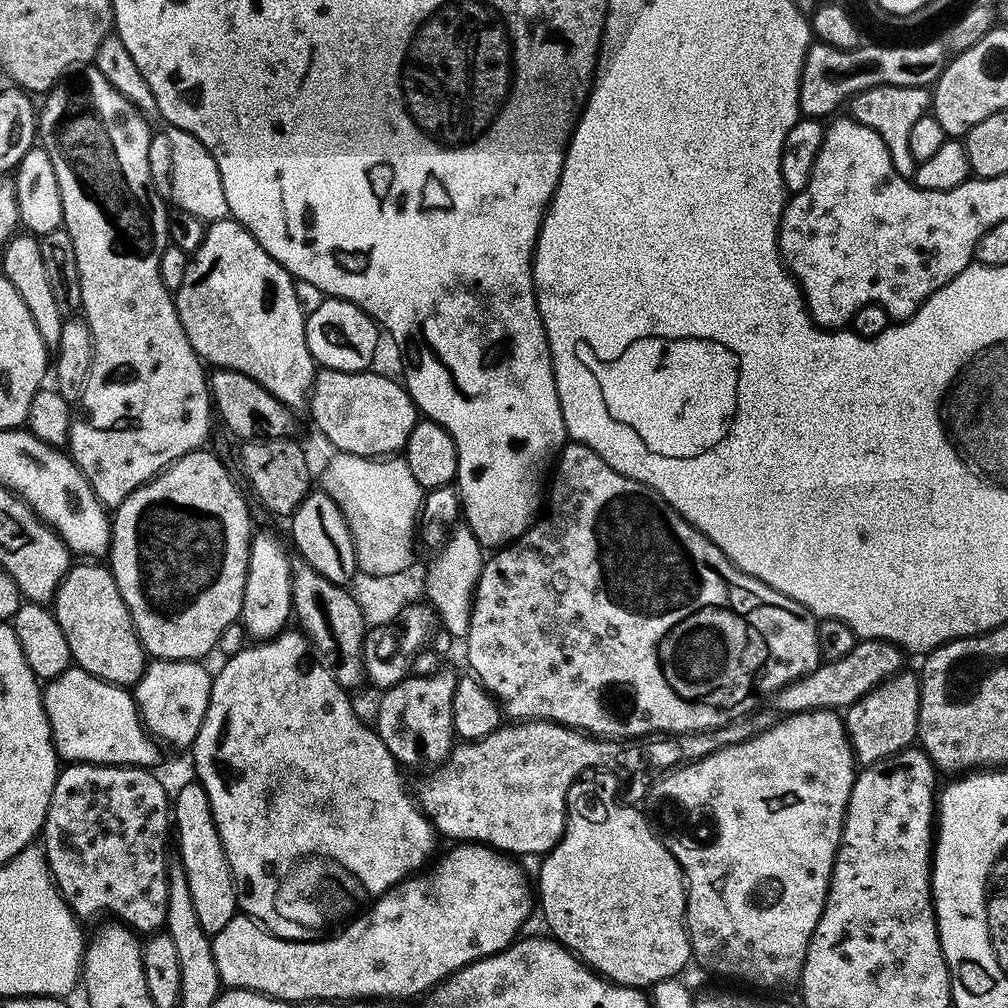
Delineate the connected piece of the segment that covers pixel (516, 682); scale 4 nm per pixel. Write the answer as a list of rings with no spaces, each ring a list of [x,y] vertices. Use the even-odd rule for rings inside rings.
[[[572,442],[563,449],[550,480],[550,492],[551,488],[552,505],[548,513],[545,516],[543,513],[532,527],[525,530],[524,535],[493,551],[496,553],[483,561],[481,576],[472,597],[467,634],[469,660],[466,664],[481,685],[499,701],[503,711],[512,715],[509,717],[520,722],[552,720],[556,724],[581,729],[597,738],[648,738],[653,734],[700,732],[743,719],[749,713],[747,710],[757,704],[756,695],[775,695],[790,681],[813,672],[822,662],[817,636],[819,621],[808,608],[743,572],[713,540],[693,528],[651,488],[639,484],[633,477],[615,472],[585,444]]]

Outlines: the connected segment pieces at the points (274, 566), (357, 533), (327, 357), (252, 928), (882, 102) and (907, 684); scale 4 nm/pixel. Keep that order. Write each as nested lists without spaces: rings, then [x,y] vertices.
[[[257,531],[248,551],[247,587],[244,588],[240,624],[253,641],[263,642],[279,635],[292,614],[291,559],[281,542],[270,532]]]
[[[336,452],[333,455],[333,460],[329,462],[324,468],[324,473],[319,474],[318,480],[322,485],[322,491],[329,500],[333,500],[336,505],[342,510],[344,520],[348,523],[348,532],[352,535],[352,545],[356,547],[356,562],[361,573],[370,576],[378,575],[392,575],[398,574],[400,571],[406,569],[413,563],[412,558],[412,539],[413,542],[418,536],[418,521],[420,519],[420,510],[424,504],[425,489],[421,488],[420,483],[414,478],[414,474],[410,474],[410,466],[403,458],[373,458],[371,456],[355,456],[349,452]]]
[[[325,297],[305,317],[307,349],[319,367],[343,372],[367,371],[382,337],[379,325],[357,304],[340,297]]]
[[[236,914],[220,932],[211,937],[211,942],[214,962],[225,987],[250,989],[275,1000],[286,1000],[284,960],[290,952],[296,952],[295,940],[280,939],[251,917]]]
[[[882,85],[866,89],[850,100],[851,119],[862,122],[862,126],[870,126],[882,142],[886,142],[886,150],[890,150],[890,162],[894,162],[894,170],[909,178],[915,177],[918,167],[914,154],[910,154],[910,129],[914,122],[922,118],[930,108],[930,92],[927,87]]]
[[[901,670],[888,680],[883,680],[843,713],[850,747],[861,765],[867,766],[874,760],[893,756],[917,739],[920,727],[920,682],[915,671],[908,671]]]

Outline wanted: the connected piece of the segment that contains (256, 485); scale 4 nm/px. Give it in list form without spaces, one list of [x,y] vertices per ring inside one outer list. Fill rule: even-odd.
[[[267,437],[257,438],[252,441],[243,441],[238,456],[242,470],[259,502],[265,508],[284,518],[290,518],[296,512],[298,506],[311,493],[312,480],[314,484],[314,474],[310,472],[310,464],[303,448],[293,437]]]

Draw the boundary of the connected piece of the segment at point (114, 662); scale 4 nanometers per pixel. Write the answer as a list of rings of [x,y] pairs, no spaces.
[[[92,562],[89,568],[69,567],[54,601],[54,615],[70,646],[75,667],[107,680],[109,684],[134,686],[146,667],[144,645],[140,643],[132,616],[112,577],[111,567]]]

